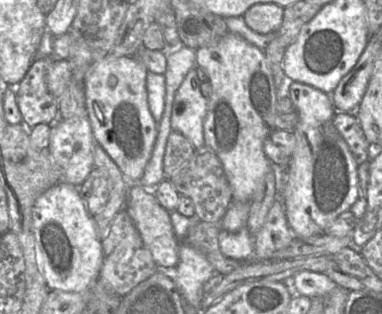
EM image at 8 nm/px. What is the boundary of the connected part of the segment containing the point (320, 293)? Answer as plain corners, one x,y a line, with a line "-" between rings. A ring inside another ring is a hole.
300,271
293,277
282,281
293,295
304,295
309,298
328,298
329,294
338,286
325,273

